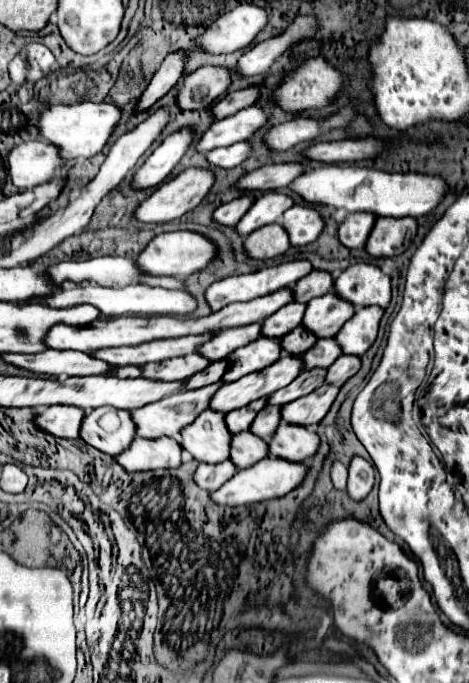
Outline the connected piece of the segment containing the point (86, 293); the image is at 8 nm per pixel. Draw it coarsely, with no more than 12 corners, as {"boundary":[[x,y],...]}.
{"boundary":[[72,285],[50,307],[94,305],[106,317],[188,315],[194,297],[180,289]]}

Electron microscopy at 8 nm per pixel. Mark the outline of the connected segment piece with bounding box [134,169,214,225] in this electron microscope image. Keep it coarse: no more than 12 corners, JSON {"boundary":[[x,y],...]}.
{"boundary":[[186,169],[144,199],[140,223],[170,223],[212,187],[210,169]]}

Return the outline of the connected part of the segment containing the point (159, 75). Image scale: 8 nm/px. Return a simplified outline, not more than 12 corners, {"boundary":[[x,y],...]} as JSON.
{"boundary":[[168,55],[154,73],[134,113],[148,111],[178,83],[182,55]]}

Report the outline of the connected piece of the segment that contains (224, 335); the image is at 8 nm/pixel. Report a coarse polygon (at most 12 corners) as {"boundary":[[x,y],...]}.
{"boundary":[[260,323],[216,333],[196,349],[208,361],[228,353],[260,337]]}

